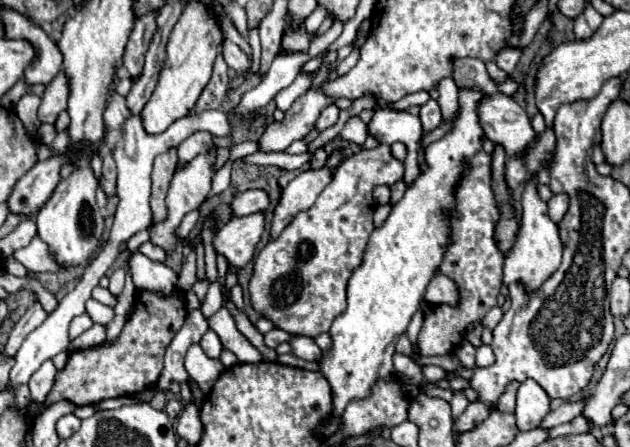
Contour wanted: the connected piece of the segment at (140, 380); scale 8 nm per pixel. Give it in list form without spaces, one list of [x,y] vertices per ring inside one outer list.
[[[140,291],[134,299],[134,313],[126,321],[120,337],[108,345],[100,345],[86,351],[74,351],[68,357],[66,367],[56,375],[56,385],[52,393],[48,393],[48,401],[44,405],[30,405],[30,411],[38,415],[48,405],[60,401],[62,397],[76,405],[94,405],[104,399],[124,397],[142,391],[158,381],[162,373],[164,351],[170,345],[176,331],[184,325],[186,307],[184,293],[174,291],[168,297],[160,297],[152,291]]]

